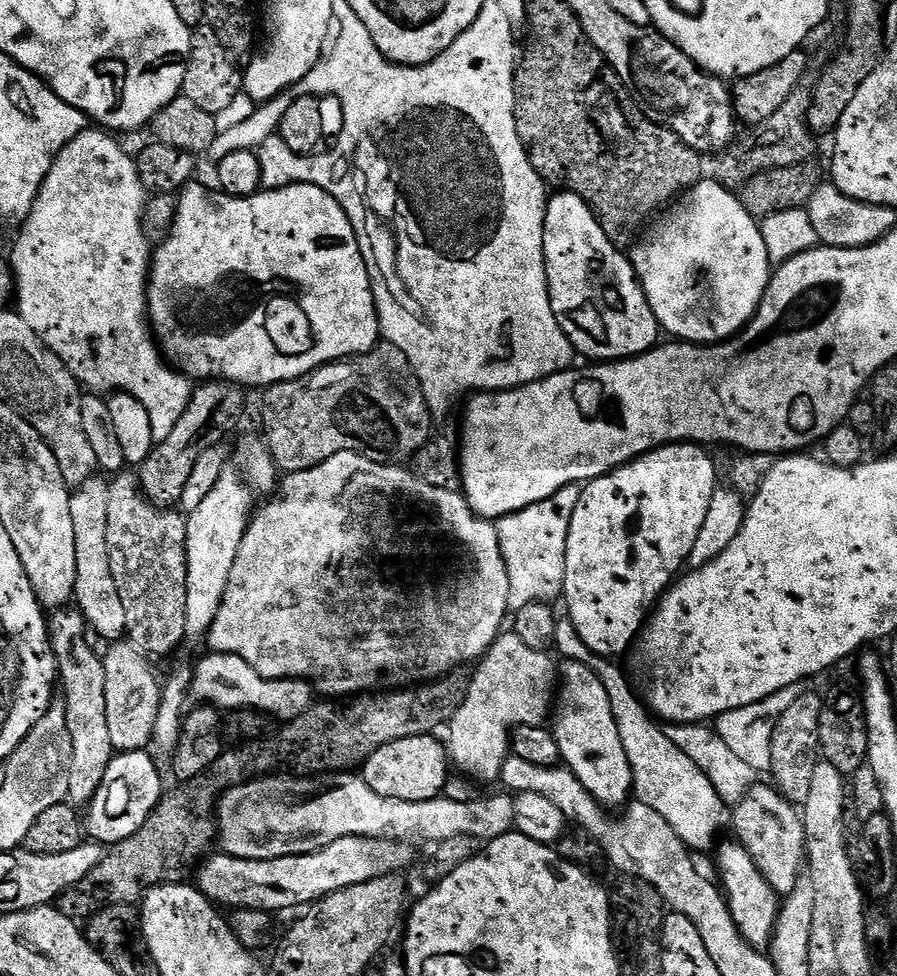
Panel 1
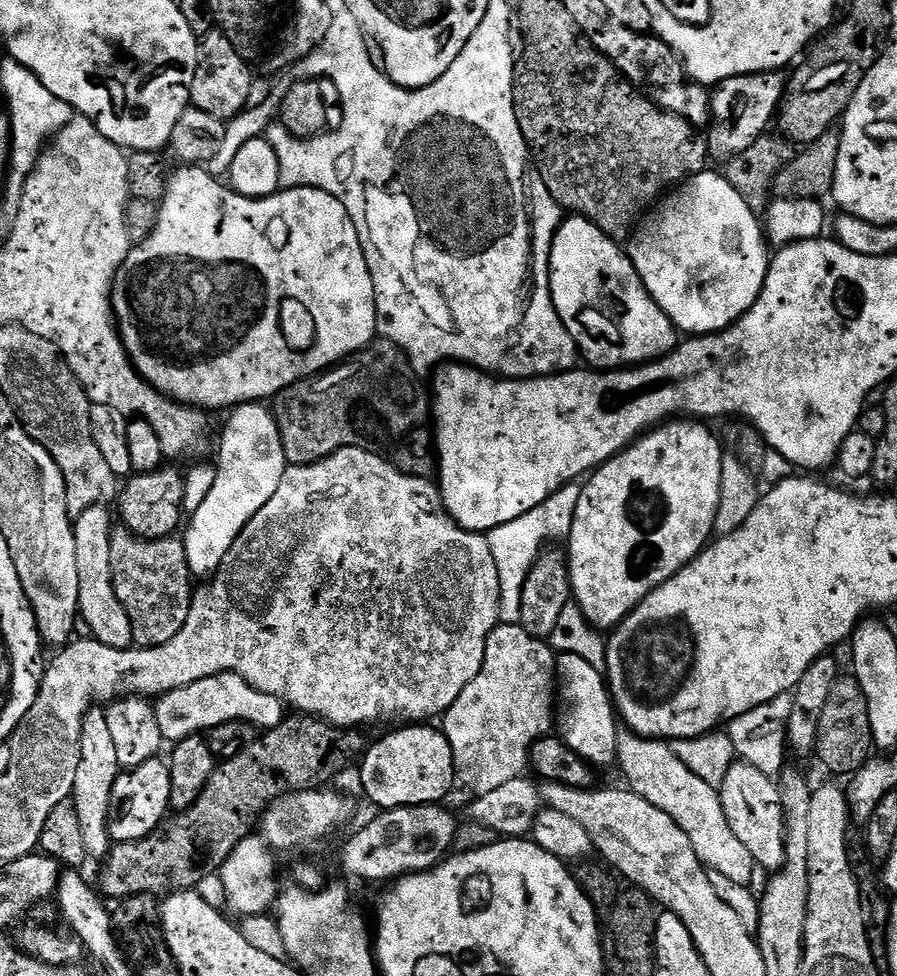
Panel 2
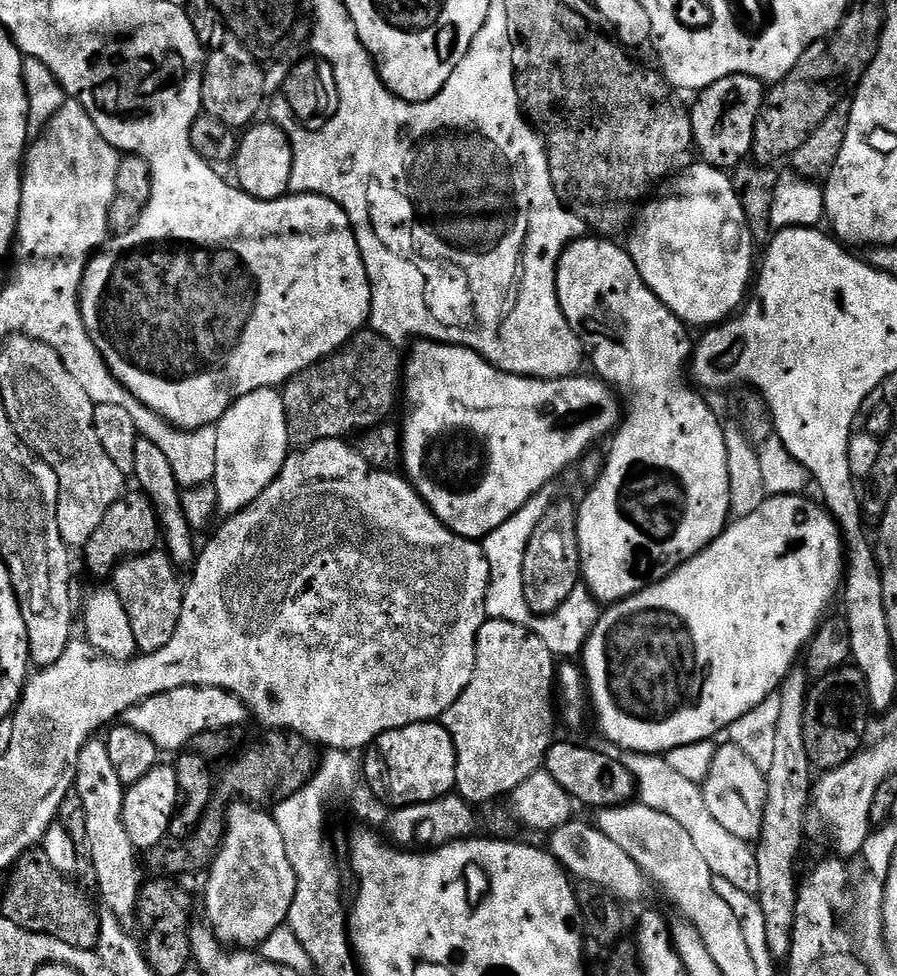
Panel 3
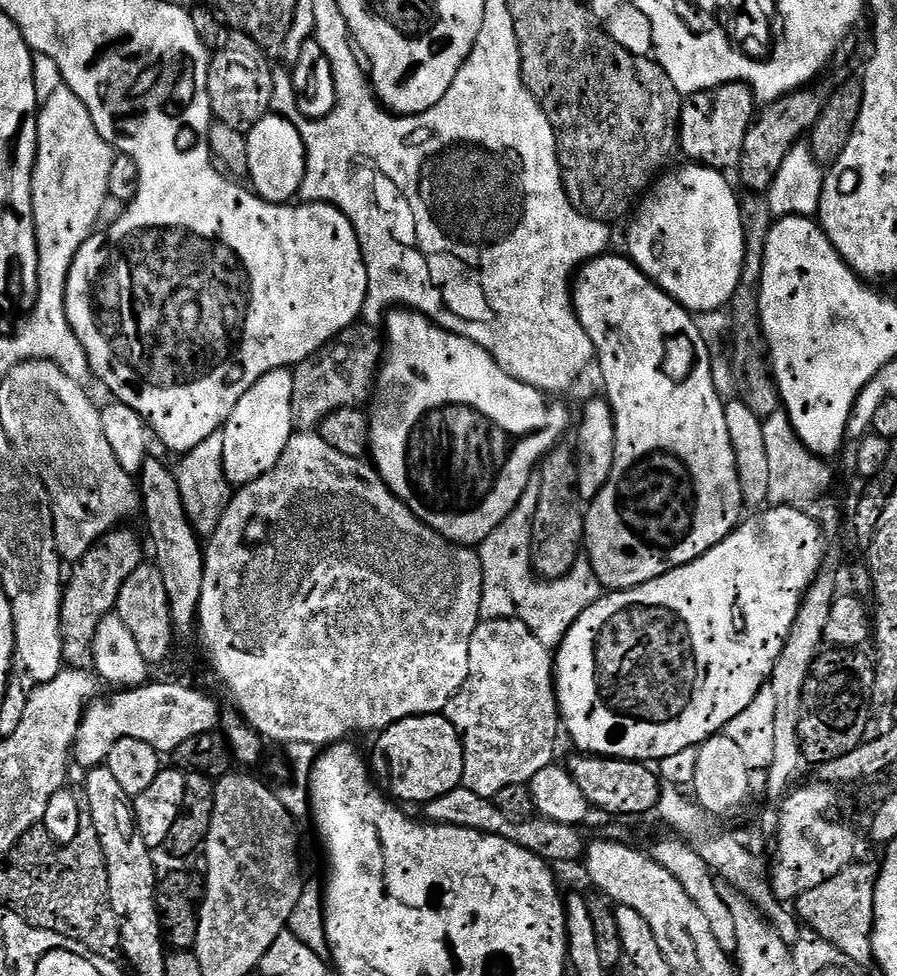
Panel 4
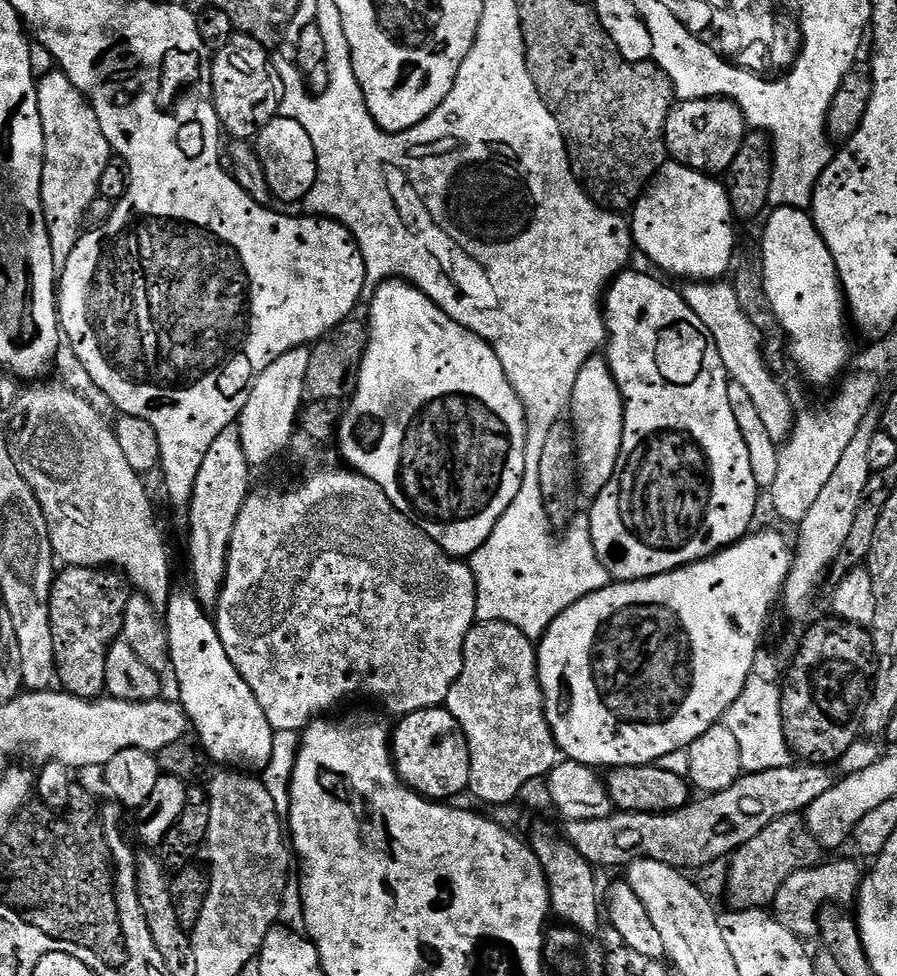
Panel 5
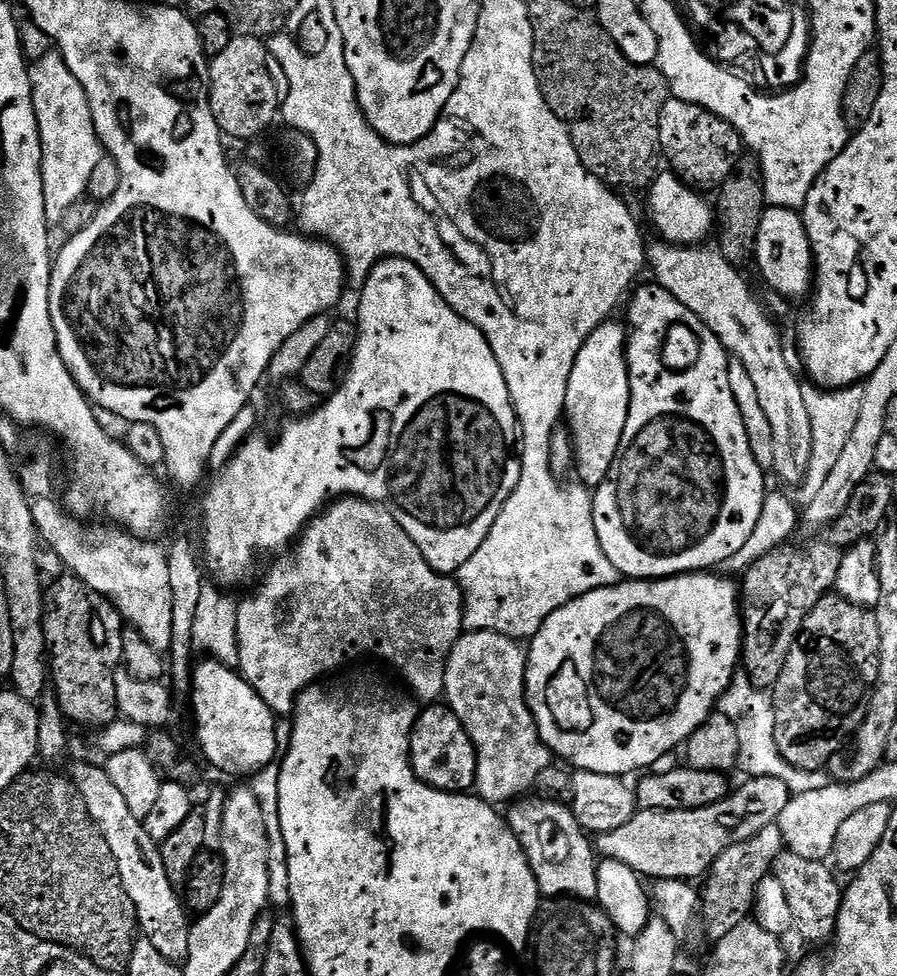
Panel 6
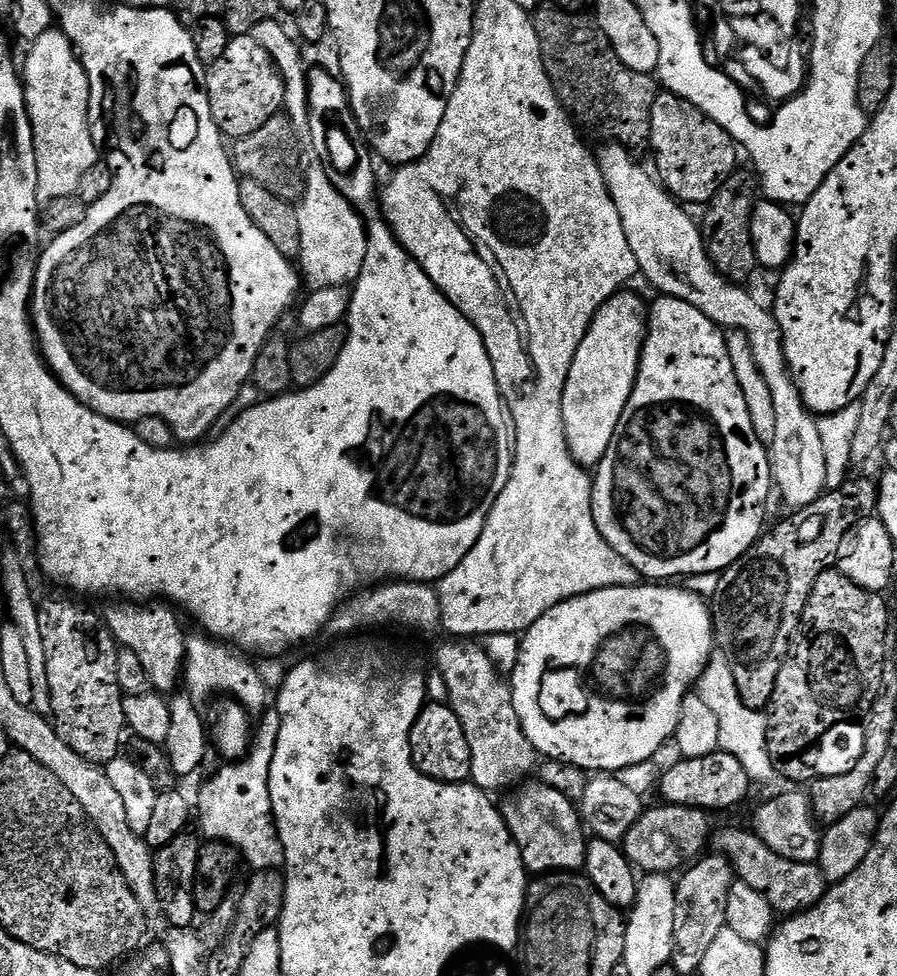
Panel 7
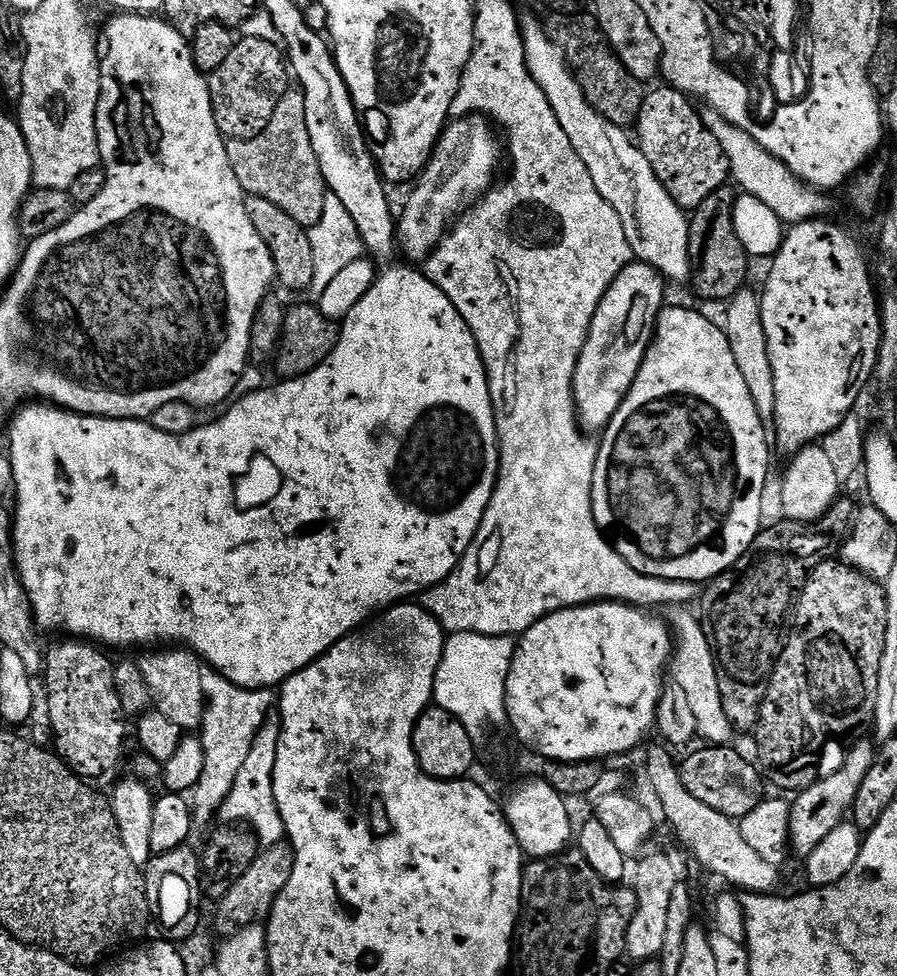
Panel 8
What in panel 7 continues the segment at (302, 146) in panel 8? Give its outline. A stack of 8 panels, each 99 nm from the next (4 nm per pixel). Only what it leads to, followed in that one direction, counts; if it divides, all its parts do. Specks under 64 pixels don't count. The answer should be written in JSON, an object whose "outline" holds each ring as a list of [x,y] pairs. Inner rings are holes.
{"outline":[[[281,114],[270,118],[270,122],[262,126],[262,130],[254,130],[254,134],[235,141],[230,155],[237,173],[243,179],[253,180],[261,186],[266,186],[266,190],[270,190],[270,194],[278,194],[278,198],[296,202],[304,195],[306,179],[302,168],[300,172],[300,152],[296,147],[298,141],[292,123],[287,115]]]}

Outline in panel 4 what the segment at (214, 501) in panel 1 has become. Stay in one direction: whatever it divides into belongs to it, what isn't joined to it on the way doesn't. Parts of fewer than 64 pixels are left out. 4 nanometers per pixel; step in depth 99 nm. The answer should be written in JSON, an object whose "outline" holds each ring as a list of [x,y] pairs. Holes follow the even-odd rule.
{"outline":[[[279,368],[254,382],[246,394],[242,394],[242,402],[234,406],[228,423],[224,425],[224,473],[229,484],[243,486],[252,484],[262,474],[269,472],[282,458],[282,450],[286,450],[286,442],[290,442],[294,431],[292,423],[292,399],[294,398],[294,376],[289,369]]]}

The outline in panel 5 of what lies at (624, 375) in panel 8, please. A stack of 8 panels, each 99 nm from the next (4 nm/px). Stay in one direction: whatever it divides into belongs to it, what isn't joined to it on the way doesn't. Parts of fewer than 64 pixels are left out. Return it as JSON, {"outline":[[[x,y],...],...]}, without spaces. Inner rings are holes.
{"outline":[[[603,355],[591,356],[578,373],[578,382],[574,382],[570,405],[570,423],[576,431],[576,466],[580,495],[585,501],[591,502],[598,494],[602,494],[602,490],[606,490],[606,482],[614,478],[618,454],[622,450],[624,429],[624,399]]]}

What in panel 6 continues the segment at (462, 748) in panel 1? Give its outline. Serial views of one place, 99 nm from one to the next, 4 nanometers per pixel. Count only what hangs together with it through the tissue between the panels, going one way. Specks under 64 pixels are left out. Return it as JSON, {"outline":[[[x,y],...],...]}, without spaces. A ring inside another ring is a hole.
{"outline":[[[465,631],[454,642],[444,662],[444,694],[447,707],[462,722],[476,751],[475,795],[493,806],[507,805],[523,797],[533,787],[535,778],[553,763],[552,751],[544,745],[532,722],[532,711],[524,695],[526,652],[517,641],[497,632]]]}

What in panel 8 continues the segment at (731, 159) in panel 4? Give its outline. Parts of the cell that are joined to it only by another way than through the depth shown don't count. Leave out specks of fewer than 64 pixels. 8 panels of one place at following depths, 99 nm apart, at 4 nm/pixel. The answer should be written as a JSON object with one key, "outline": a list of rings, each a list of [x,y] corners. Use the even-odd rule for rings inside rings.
{"outline":[[[663,87],[653,92],[651,89],[645,95],[634,132],[646,162],[650,162],[658,182],[662,182],[670,198],[674,198],[678,207],[694,210],[702,206],[714,190],[729,183],[728,159],[722,146],[718,146],[718,138],[714,138],[712,131],[704,124],[703,115],[699,111],[696,113],[697,105],[677,88]]]}

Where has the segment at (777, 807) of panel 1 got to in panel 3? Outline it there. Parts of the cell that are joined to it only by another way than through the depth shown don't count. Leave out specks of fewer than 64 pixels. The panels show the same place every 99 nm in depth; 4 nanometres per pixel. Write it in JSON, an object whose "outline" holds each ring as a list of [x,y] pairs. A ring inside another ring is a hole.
{"outline":[[[730,742],[717,747],[710,764],[709,774],[703,782],[704,797],[706,798],[706,810],[722,826],[722,830],[734,834],[734,838],[742,838],[749,842],[760,839],[762,830],[762,818],[766,810],[766,790],[768,781],[766,774],[738,750]]]}

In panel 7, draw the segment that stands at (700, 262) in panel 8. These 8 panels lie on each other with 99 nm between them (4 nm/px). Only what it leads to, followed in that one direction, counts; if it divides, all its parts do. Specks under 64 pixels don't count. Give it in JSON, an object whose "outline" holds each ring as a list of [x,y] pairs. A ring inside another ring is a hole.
{"outline":[[[737,170],[728,175],[726,182],[722,182],[714,198],[708,201],[703,209],[704,221],[701,219],[698,224],[704,239],[704,248],[708,251],[713,268],[725,280],[738,285],[748,282],[744,280],[750,279],[758,272],[756,251],[752,241],[752,209],[758,203],[758,192],[754,187],[753,173],[748,172]]]}

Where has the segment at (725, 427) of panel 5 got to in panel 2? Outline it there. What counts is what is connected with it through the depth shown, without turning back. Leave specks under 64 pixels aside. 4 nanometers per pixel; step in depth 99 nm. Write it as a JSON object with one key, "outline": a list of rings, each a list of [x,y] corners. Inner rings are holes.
{"outline":[[[584,216],[561,219],[552,240],[548,281],[558,318],[574,338],[579,355],[597,369],[646,364],[667,356],[678,343],[676,325],[646,290],[627,251]],[[676,418],[671,422],[665,422],[639,437],[628,445],[623,452],[612,456],[599,468],[595,469],[587,477],[586,483],[580,489],[578,506],[574,510],[574,522],[572,529],[566,537],[566,559],[568,561],[568,578],[572,585],[574,603],[579,606],[582,614],[588,619],[588,623],[597,630],[611,630],[617,624],[621,624],[625,618],[635,610],[640,603],[649,596],[659,584],[665,584],[674,574],[682,571],[691,560],[700,555],[709,543],[713,533],[714,518],[718,514],[718,498],[720,497],[720,483],[722,482],[722,462],[725,453],[722,445],[714,435],[713,429],[700,422],[693,422],[688,418]]]}

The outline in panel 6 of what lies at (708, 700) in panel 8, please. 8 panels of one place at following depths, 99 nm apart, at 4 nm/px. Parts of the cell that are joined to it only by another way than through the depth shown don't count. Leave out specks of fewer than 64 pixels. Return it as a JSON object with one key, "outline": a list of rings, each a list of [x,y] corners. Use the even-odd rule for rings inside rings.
{"outline":[[[744,678],[733,679],[730,687],[724,691],[718,701],[719,711],[724,711],[723,719],[732,725],[736,731],[736,750],[738,753],[739,771],[744,771],[745,777],[765,776],[778,778],[788,787],[789,793],[806,794],[810,790],[818,790],[829,783],[830,776],[827,771],[807,772],[790,766],[774,742],[774,710],[772,697],[767,691],[761,690],[757,685]]]}

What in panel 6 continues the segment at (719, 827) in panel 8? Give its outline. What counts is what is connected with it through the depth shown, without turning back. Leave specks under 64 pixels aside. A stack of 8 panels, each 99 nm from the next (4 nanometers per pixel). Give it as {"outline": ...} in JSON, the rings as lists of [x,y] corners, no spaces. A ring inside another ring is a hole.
{"outline":[[[784,850],[771,867],[775,883],[784,892],[786,906],[790,906],[791,927],[797,928],[804,940],[827,941],[836,927],[842,884],[836,881],[837,873],[828,866],[823,860],[798,858],[798,854]]]}

